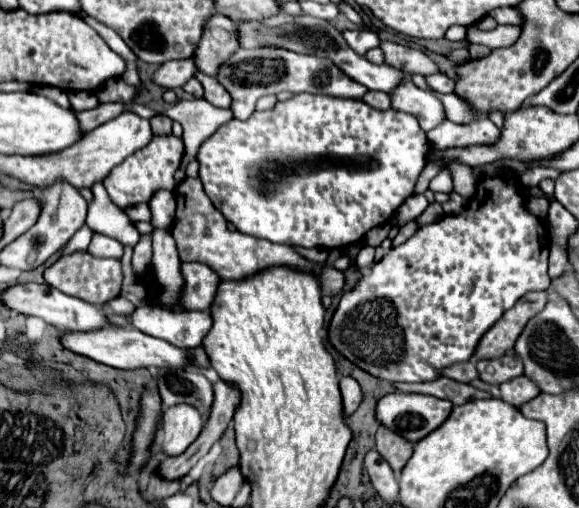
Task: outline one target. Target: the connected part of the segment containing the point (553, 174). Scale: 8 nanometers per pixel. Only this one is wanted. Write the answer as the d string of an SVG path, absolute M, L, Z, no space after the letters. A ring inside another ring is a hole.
M535 167L520 175L519 180L525 187L533 187L545 178L555 180L561 173L562 171L554 168Z

